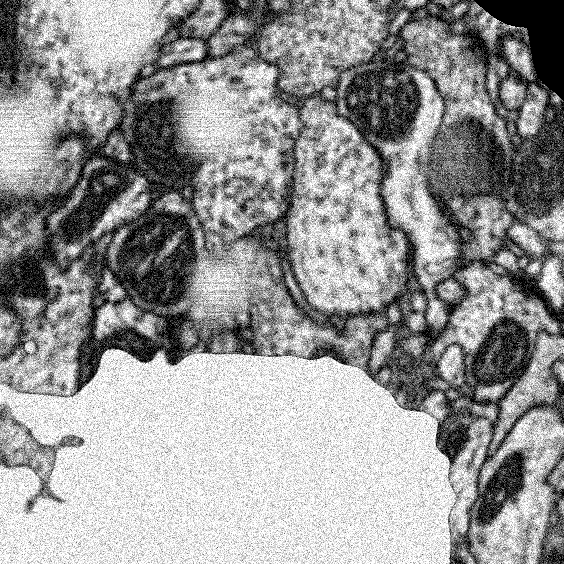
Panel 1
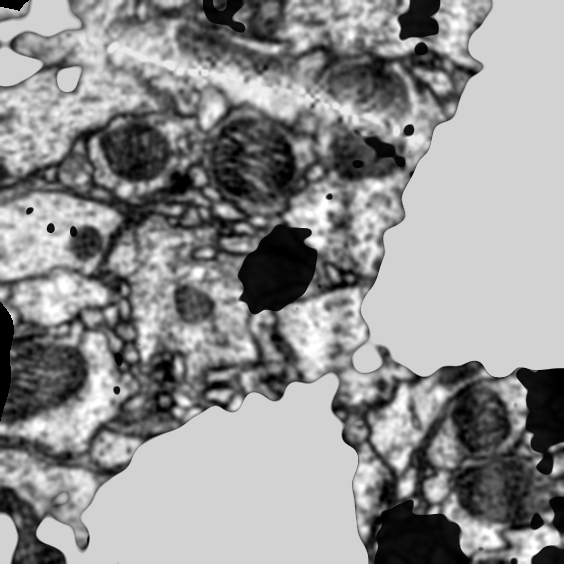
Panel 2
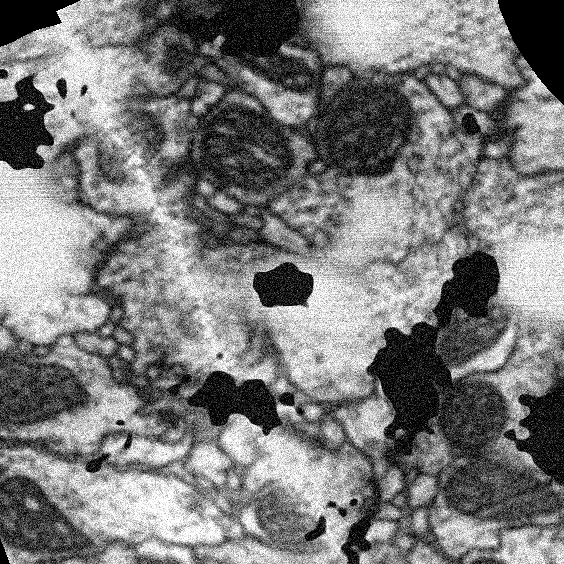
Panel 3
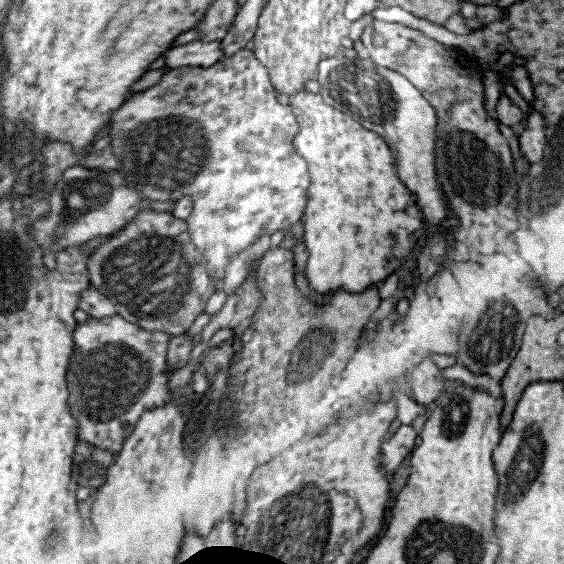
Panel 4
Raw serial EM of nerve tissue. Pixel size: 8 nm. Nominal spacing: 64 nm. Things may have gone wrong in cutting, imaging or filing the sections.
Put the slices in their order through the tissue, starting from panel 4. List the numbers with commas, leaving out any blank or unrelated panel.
4, 1, 3, 2

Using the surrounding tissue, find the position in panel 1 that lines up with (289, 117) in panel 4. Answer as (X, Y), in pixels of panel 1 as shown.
(295, 120)

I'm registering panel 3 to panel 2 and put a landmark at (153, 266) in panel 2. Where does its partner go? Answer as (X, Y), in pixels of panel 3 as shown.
(145, 280)

